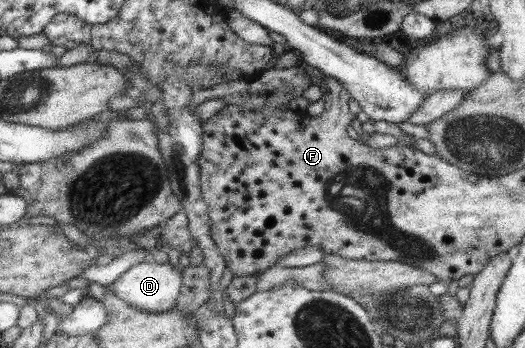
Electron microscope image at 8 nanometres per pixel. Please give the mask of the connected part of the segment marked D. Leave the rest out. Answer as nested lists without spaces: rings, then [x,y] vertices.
[[[147,259],[124,271],[118,279],[112,284],[112,292],[122,302],[129,303],[130,306],[138,308],[138,310],[146,310],[146,312],[166,312],[176,304],[178,288],[181,288],[180,282],[181,268],[170,266],[169,262],[164,264],[155,263],[153,260]]]

